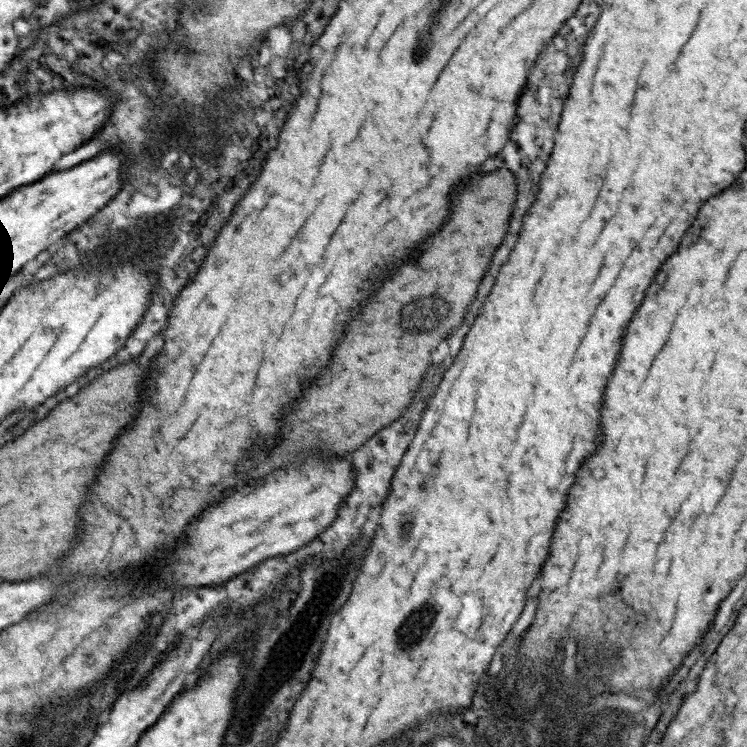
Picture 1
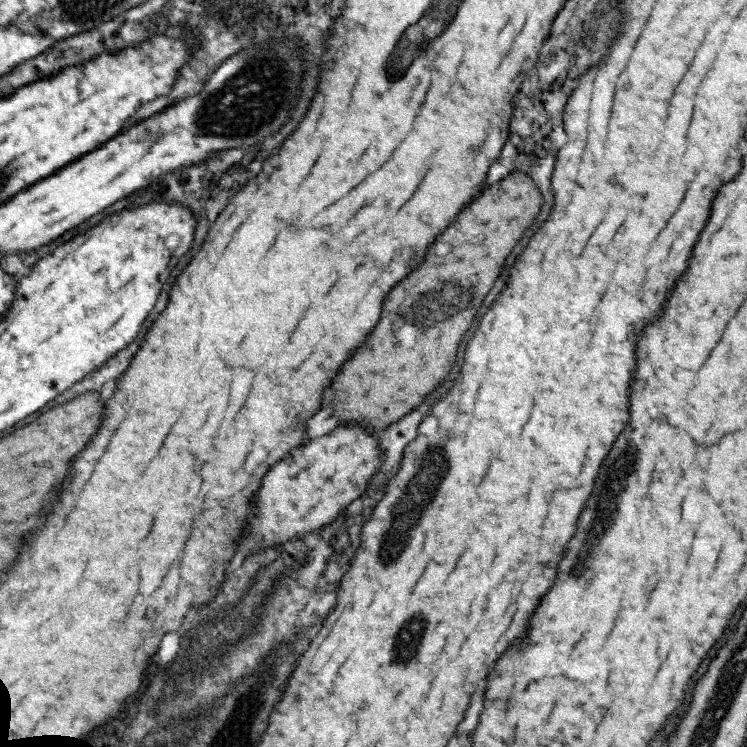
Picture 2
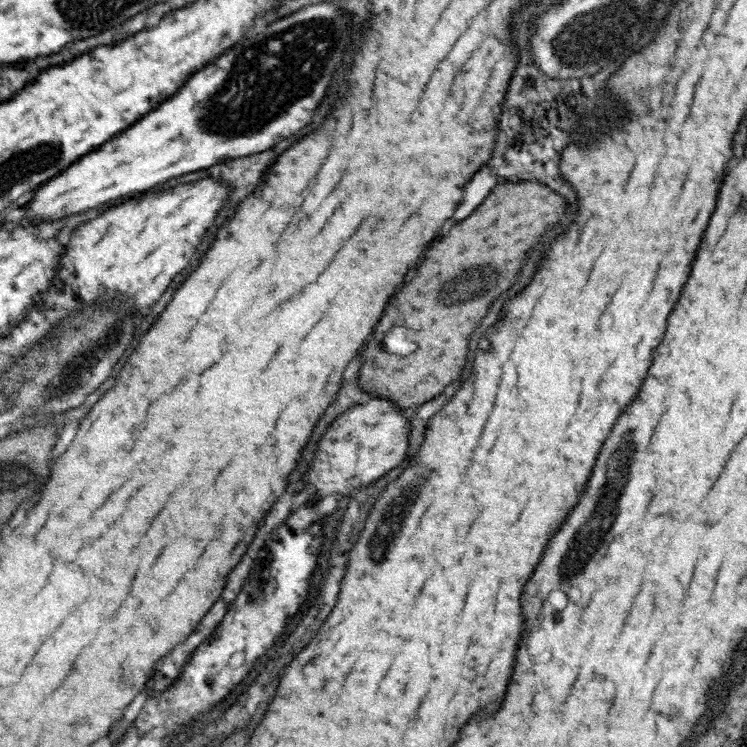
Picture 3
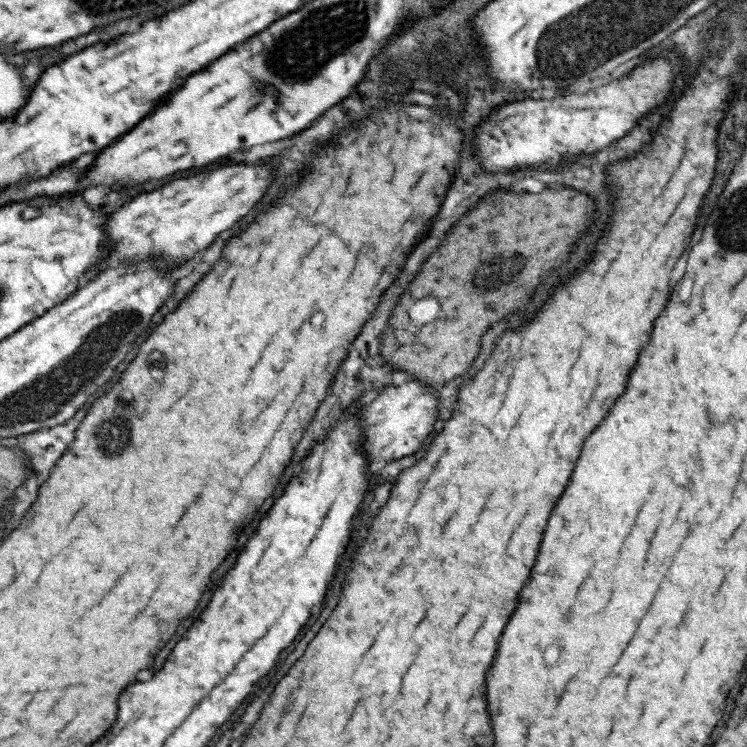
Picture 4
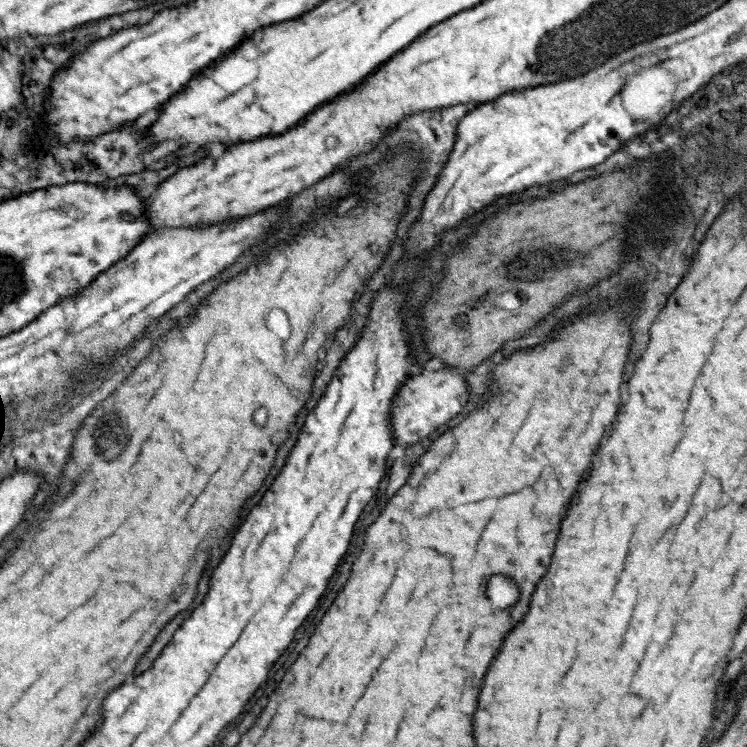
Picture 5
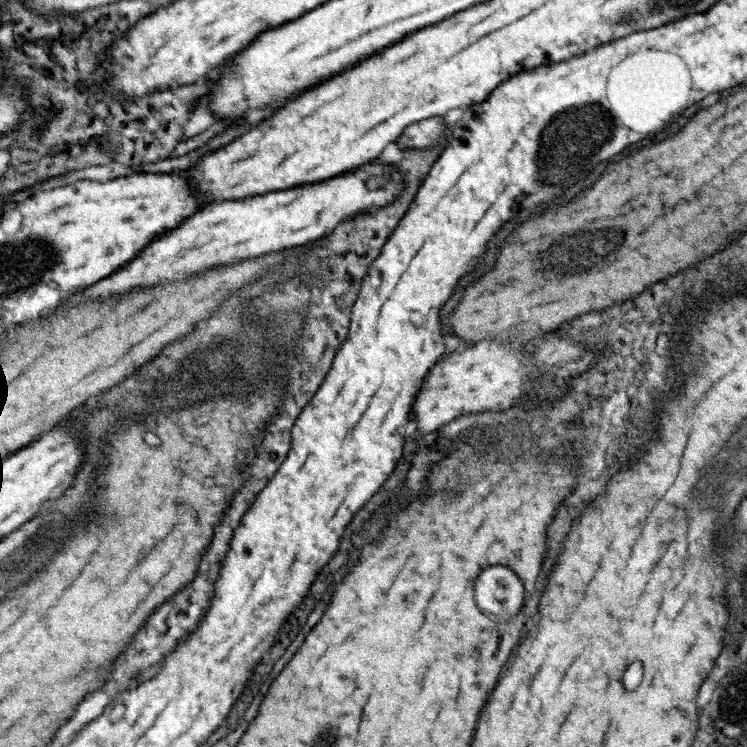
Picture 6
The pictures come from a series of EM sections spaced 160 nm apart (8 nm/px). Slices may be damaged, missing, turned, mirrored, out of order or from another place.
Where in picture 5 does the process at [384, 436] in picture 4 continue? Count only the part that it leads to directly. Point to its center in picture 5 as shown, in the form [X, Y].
[428, 399]

